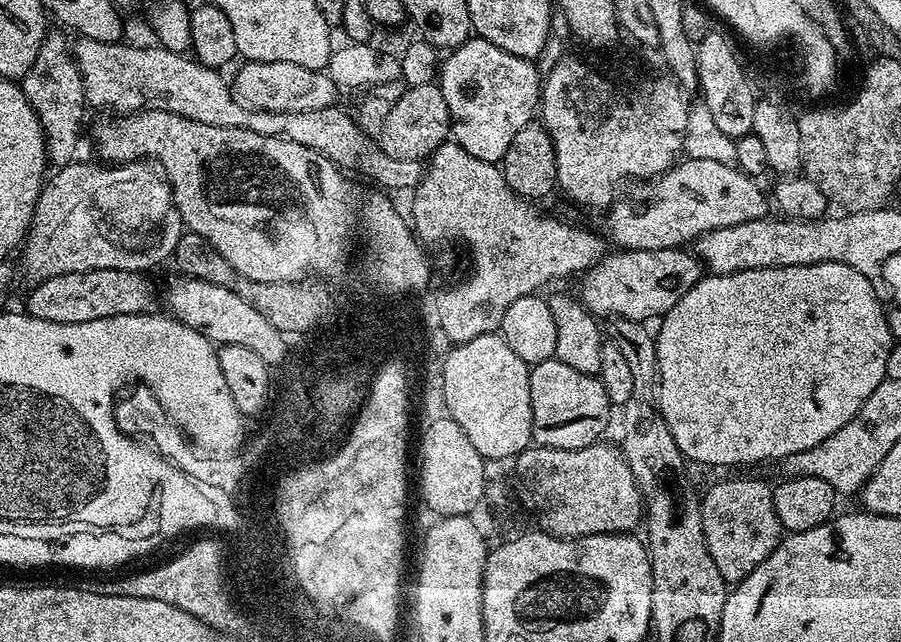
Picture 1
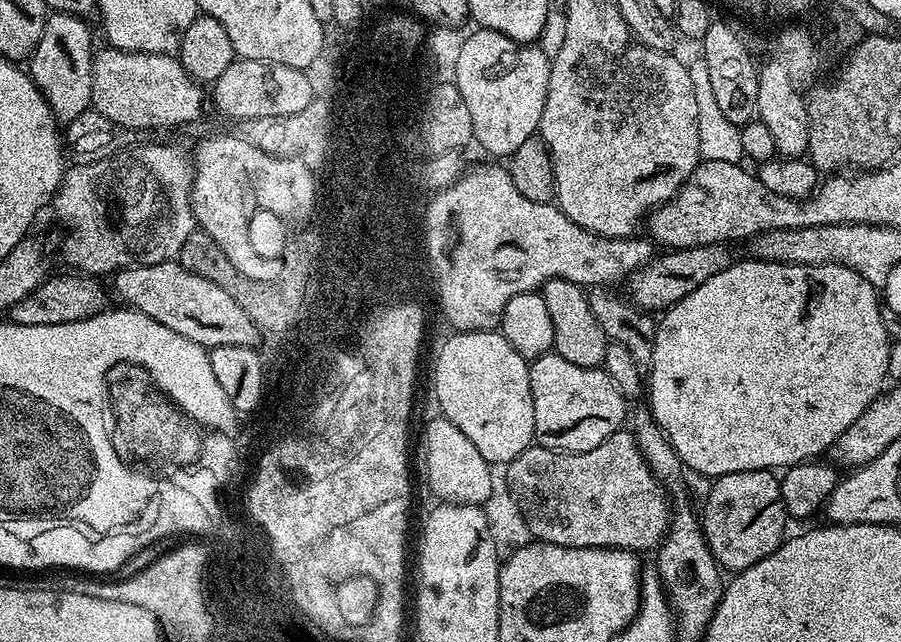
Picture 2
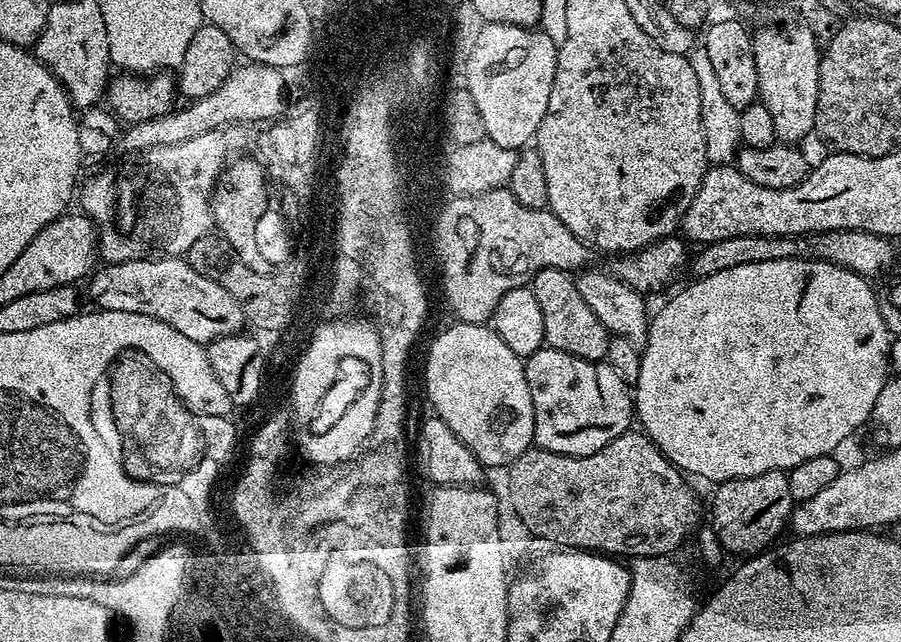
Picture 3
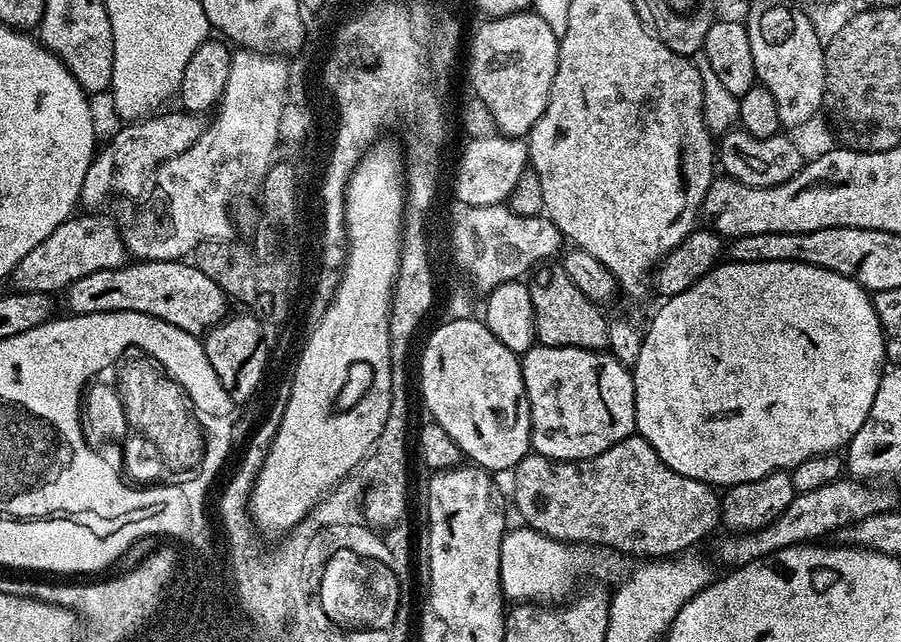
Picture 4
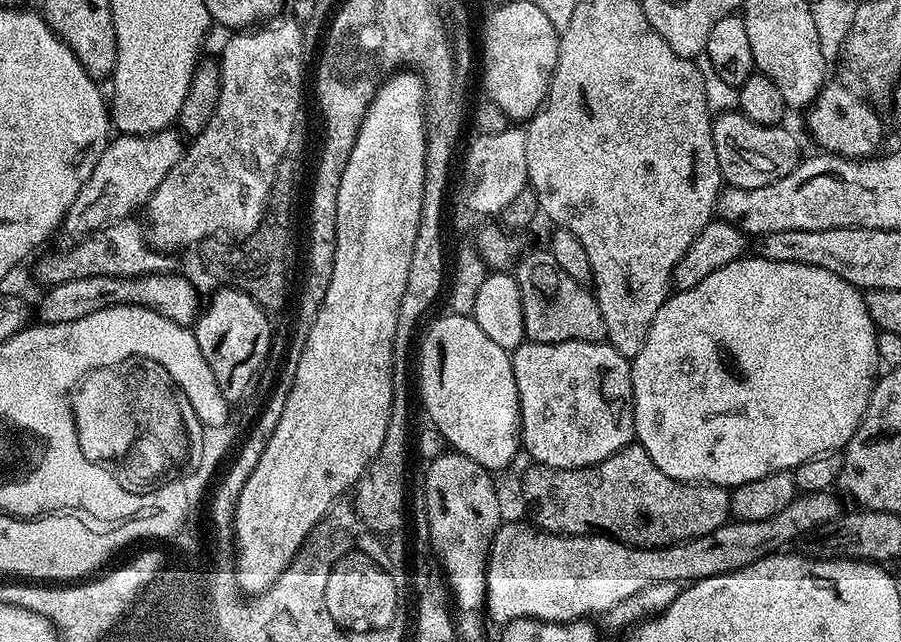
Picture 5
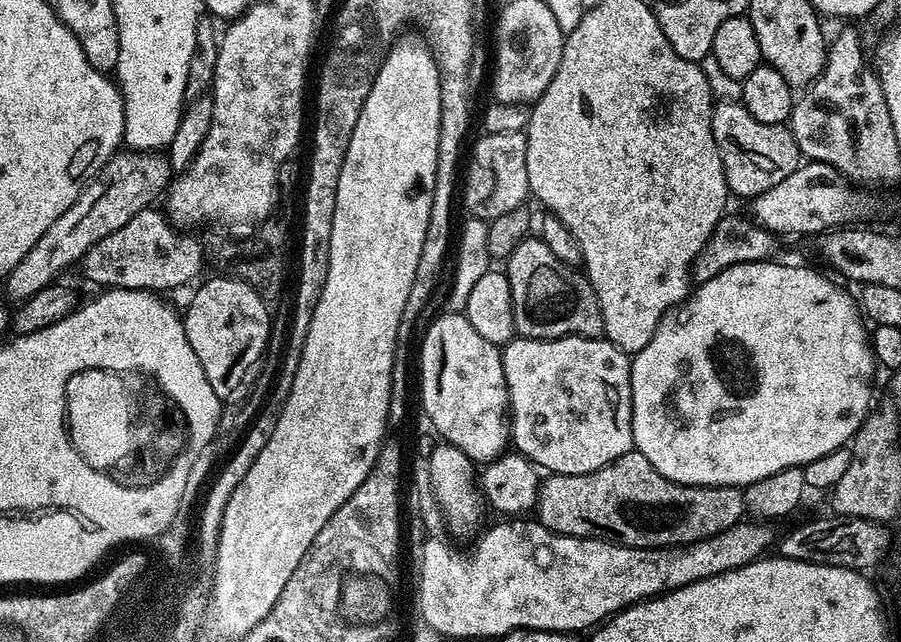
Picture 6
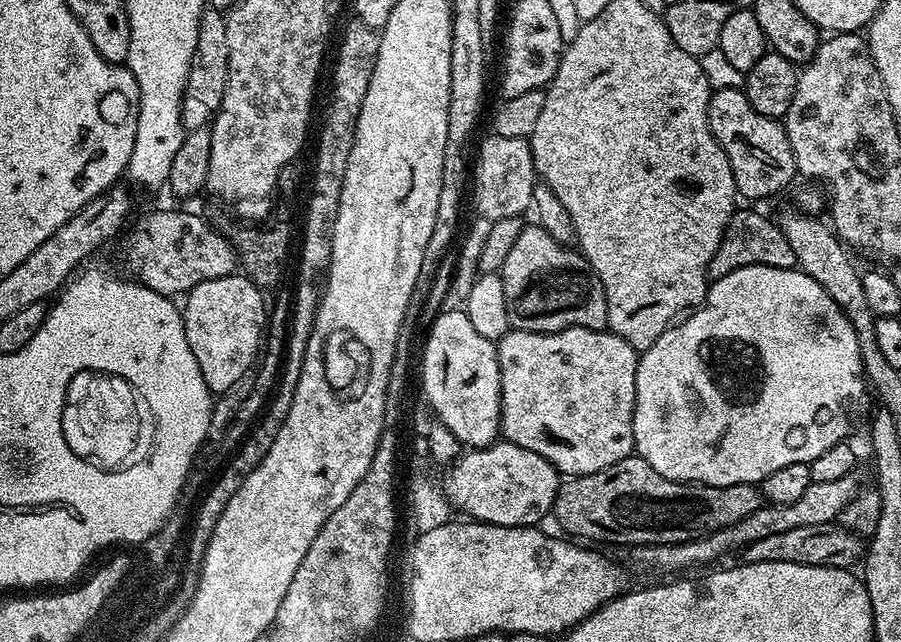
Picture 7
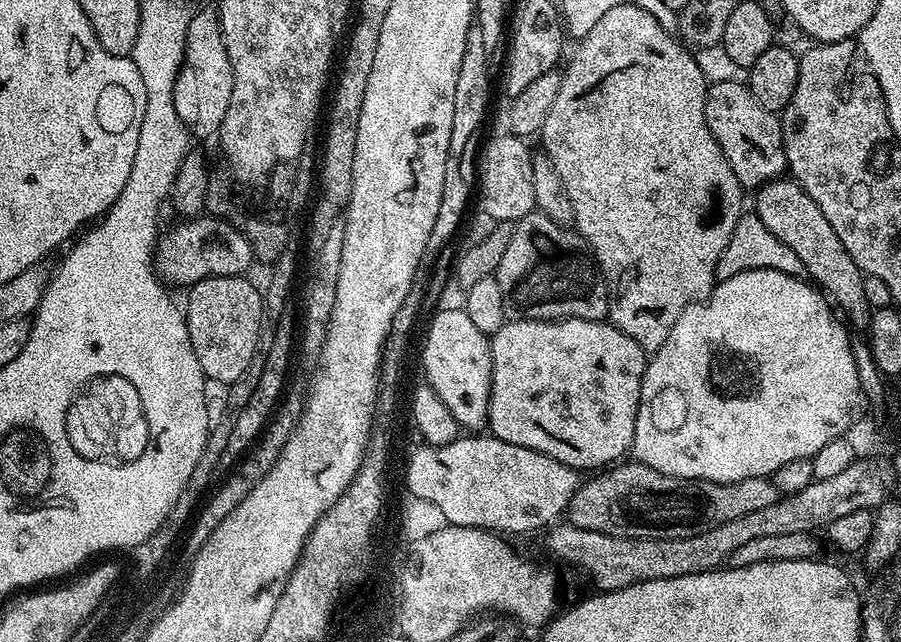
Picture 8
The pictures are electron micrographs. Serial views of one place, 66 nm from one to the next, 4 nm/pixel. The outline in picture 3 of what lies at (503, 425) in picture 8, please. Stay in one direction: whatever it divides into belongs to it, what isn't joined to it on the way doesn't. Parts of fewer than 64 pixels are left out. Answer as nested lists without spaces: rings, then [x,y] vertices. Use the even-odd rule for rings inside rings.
[[[545,346],[524,360],[524,373],[534,402],[534,444],[537,448],[567,456],[589,456],[633,427],[634,396],[630,385],[622,382],[606,362],[583,360]]]

